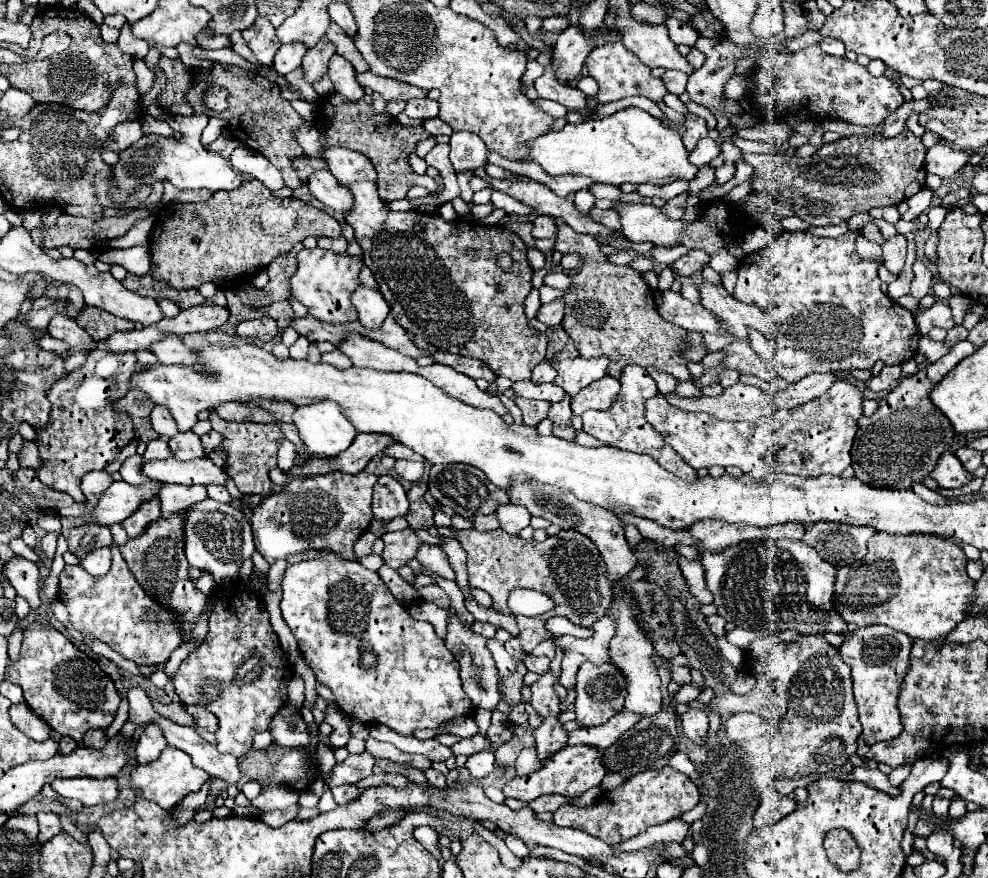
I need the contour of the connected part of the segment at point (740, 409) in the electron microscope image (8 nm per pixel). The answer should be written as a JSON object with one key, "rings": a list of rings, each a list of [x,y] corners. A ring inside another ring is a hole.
{"rings":[[[736,382],[734,386],[726,388],[716,398],[678,398],[674,394],[668,394],[666,400],[682,410],[690,412],[706,412],[718,420],[756,420],[760,416],[768,416],[776,412],[774,406],[774,394],[764,394],[762,390],[754,386],[746,386],[742,382]]]}

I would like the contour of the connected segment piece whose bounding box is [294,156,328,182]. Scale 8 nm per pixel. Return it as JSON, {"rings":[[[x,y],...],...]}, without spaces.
{"rings":[[[303,156],[299,158],[294,161],[294,167],[298,172],[298,177],[303,182],[307,182],[310,174],[312,174],[314,170],[328,170],[325,161],[315,161],[314,156]]]}

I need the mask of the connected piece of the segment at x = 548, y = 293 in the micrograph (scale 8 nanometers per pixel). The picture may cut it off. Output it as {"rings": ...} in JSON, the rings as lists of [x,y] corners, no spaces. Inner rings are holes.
{"rings":[[[543,285],[539,288],[540,301],[542,304],[547,304],[554,301],[556,298],[562,297],[564,292]]]}

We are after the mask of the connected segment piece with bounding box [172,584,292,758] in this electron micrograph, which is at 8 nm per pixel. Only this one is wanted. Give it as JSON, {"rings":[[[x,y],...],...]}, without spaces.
{"rings":[[[232,584],[230,588],[222,590],[212,612],[210,612],[210,630],[202,646],[192,652],[176,670],[172,684],[176,694],[184,704],[198,704],[204,706],[208,712],[212,712],[220,726],[216,730],[216,748],[220,754],[232,754],[232,756],[244,756],[248,748],[252,746],[254,734],[266,730],[274,718],[274,714],[286,704],[286,688],[292,680],[292,668],[286,652],[280,648],[278,636],[274,634],[268,612],[262,612],[258,608],[258,594],[254,590],[248,590],[242,584]]]}

